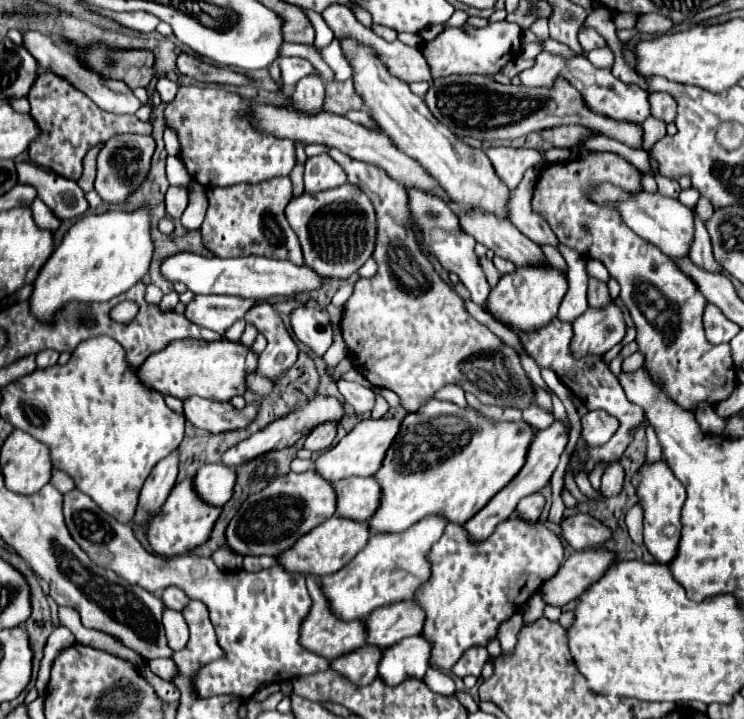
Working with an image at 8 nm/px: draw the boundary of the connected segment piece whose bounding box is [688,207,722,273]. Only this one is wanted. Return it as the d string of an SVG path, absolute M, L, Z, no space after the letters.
M692 207L694 213L694 239L690 245L690 259L696 261L696 265L704 265L704 269L712 269L712 273L720 273L722 269L716 265L716 259L712 257L712 245L708 241L708 231L704 223L696 215L696 207Z

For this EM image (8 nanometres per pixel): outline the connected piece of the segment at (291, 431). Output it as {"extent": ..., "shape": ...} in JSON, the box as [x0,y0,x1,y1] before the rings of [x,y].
{"extent":[222,397,344,467],"shape":[[[314,397],[310,399],[306,405],[302,405],[298,411],[286,415],[286,417],[280,417],[276,421],[272,421],[270,425],[266,425],[264,429],[260,429],[258,433],[254,433],[252,437],[240,441],[238,445],[234,445],[232,449],[228,449],[224,455],[222,455],[222,463],[228,465],[228,467],[238,467],[262,453],[268,453],[268,451],[274,451],[274,449],[284,449],[284,447],[292,447],[300,437],[308,435],[310,429],[314,429],[316,425],[324,423],[324,421],[338,421],[340,419],[340,413],[344,413],[344,407],[340,405],[338,399],[334,397]]]}

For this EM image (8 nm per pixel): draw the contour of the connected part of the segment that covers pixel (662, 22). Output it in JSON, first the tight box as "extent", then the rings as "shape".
{"extent":[636,13,674,35],"shape":[[[648,13],[648,15],[642,15],[640,21],[638,21],[638,25],[636,25],[638,31],[642,31],[642,33],[650,33],[650,35],[654,35],[654,33],[668,33],[672,27],[674,27],[672,19],[660,15],[660,13]]]}

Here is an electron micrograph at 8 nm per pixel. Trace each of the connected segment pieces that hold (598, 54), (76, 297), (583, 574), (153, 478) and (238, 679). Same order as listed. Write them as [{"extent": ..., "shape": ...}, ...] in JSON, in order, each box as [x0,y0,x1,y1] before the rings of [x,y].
[{"extent":[586,47,614,67],"shape":[[[598,47],[596,51],[590,51],[586,57],[596,67],[612,67],[612,63],[614,63],[614,55],[612,55],[612,51],[608,47]]]},{"extent":[30,207,152,321],"shape":[[[138,207],[136,211],[112,209],[100,215],[84,215],[64,233],[60,245],[40,269],[30,297],[32,315],[40,317],[40,321],[50,321],[68,301],[110,301],[144,279],[152,255],[150,207]]]},{"extent":[542,549,614,607],"shape":[[[606,549],[572,553],[556,571],[556,575],[542,585],[542,601],[554,607],[568,605],[582,591],[586,591],[588,585],[596,583],[612,563],[614,553]]]},{"extent":[134,449,180,525],"shape":[[[178,449],[156,463],[156,467],[152,469],[150,477],[146,479],[146,483],[142,487],[138,509],[134,515],[134,523],[144,525],[148,521],[148,517],[152,513],[156,513],[156,509],[160,509],[160,505],[166,501],[172,487],[176,485],[178,463],[180,463]]]},{"extent":[64,489,330,699],"shape":[[[78,489],[64,495],[64,517],[74,541],[104,569],[112,569],[132,585],[140,585],[154,595],[160,595],[166,587],[178,587],[188,599],[204,601],[210,613],[210,621],[216,629],[224,657],[220,661],[206,663],[192,679],[192,687],[198,697],[212,695],[236,695],[248,699],[260,683],[284,683],[298,675],[324,671],[330,667],[330,659],[320,657],[299,644],[300,625],[312,607],[312,599],[306,591],[304,575],[288,573],[276,565],[258,573],[248,571],[220,571],[212,559],[196,555],[160,557],[146,551],[134,537],[130,525],[118,523],[108,517],[88,495]]]}]

